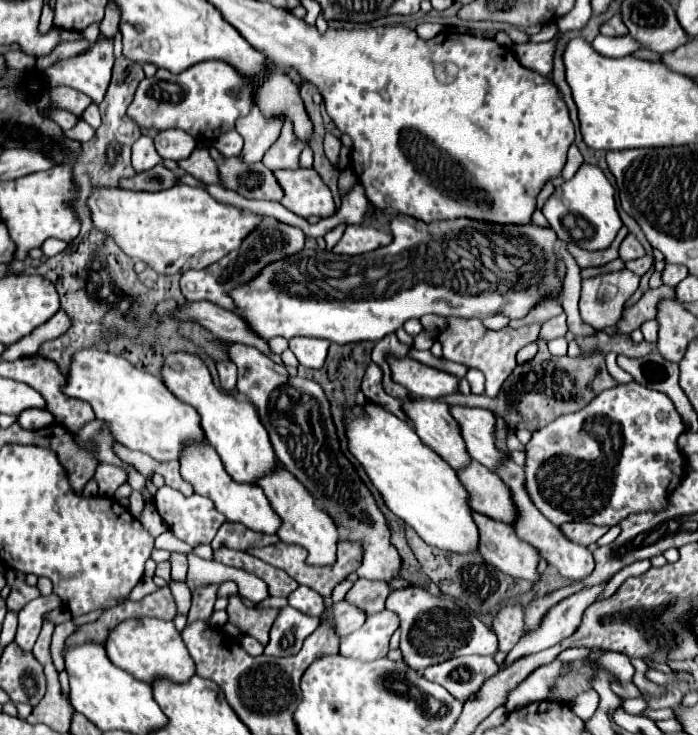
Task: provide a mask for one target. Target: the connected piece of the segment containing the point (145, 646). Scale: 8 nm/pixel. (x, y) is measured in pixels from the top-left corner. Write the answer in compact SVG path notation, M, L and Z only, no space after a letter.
M154 617L122 621L118 629L108 633L108 641L104 643L104 647L110 661L116 667L124 669L132 677L146 683L152 683L152 679L160 675L168 677L174 683L184 683L196 673L196 667L192 665L188 649L172 621L160 621Z

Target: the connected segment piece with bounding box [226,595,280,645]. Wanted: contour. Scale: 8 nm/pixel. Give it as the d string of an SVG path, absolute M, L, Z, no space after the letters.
M238 595L230 597L230 605L226 611L228 611L230 623L238 625L244 635L258 639L262 645L268 643L272 621L276 621L276 613L280 613L280 609L272 609L272 607L248 609Z

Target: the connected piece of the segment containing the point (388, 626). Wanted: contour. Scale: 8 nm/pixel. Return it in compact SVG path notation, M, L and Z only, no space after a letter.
M388 609L370 615L364 627L360 627L356 633L350 633L348 637L342 637L340 655L360 661L374 661L384 657L388 653L388 641L398 625L398 615L390 613Z

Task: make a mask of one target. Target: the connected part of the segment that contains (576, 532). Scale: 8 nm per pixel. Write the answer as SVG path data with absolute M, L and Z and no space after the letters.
M564 523L564 525L560 525L560 529L574 543L588 547L590 543L596 543L610 527L600 527L600 525L592 525L592 523Z

